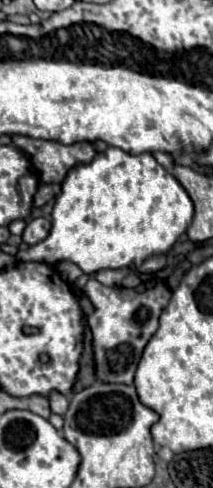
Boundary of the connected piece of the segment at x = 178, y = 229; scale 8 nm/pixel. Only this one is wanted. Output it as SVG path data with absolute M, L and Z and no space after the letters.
M109 146L89 164L67 172L51 218L49 236L19 252L17 260L47 264L69 260L85 274L93 274L103 268L137 268L145 258L169 252L191 224L193 202L151 154L133 156Z

